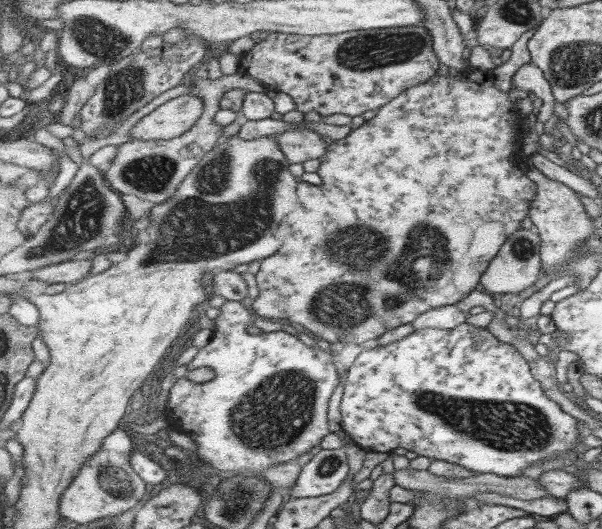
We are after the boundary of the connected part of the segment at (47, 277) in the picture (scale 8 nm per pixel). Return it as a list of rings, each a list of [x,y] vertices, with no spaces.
[[[69,259],[59,264],[50,264],[49,266],[34,270],[35,280],[43,280],[48,284],[65,283],[69,286],[70,282],[75,282],[83,276],[87,276],[93,270],[92,260]]]

